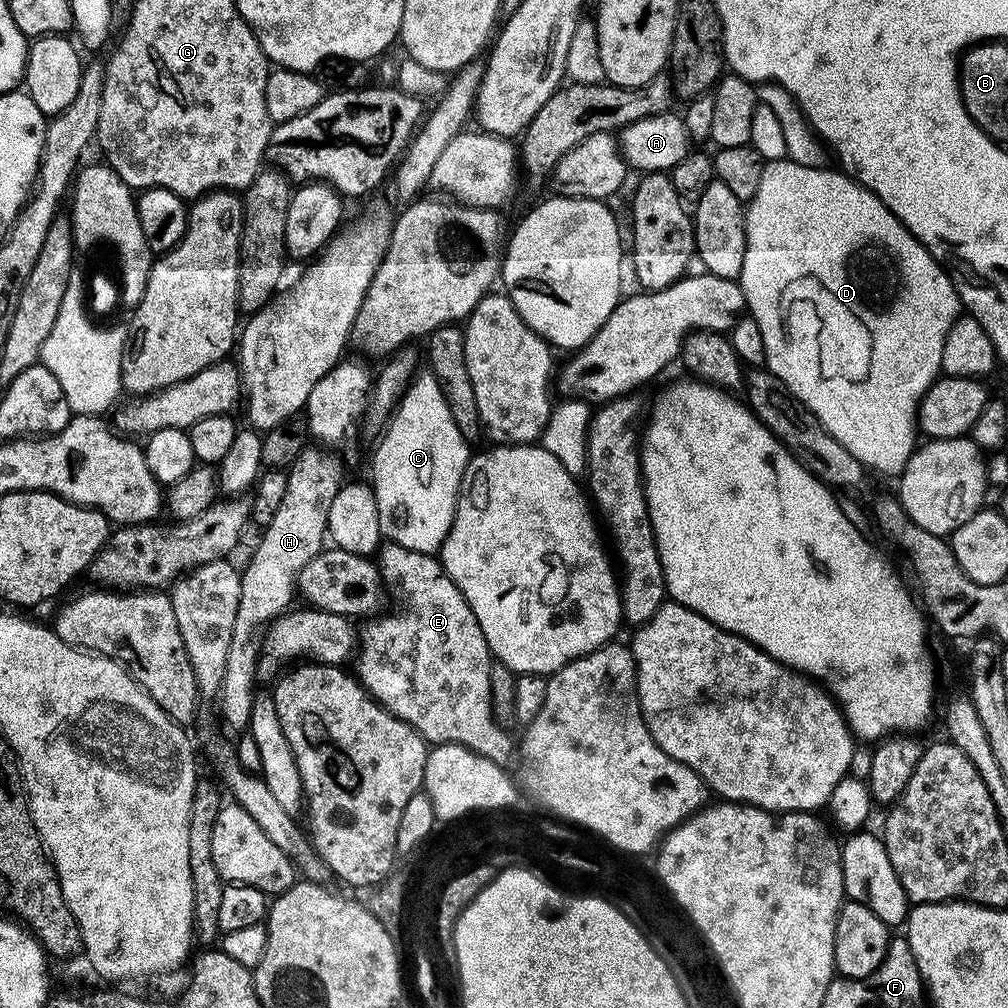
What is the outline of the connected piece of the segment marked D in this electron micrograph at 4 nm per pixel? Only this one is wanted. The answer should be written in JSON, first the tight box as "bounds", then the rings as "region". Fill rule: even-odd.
{"bounds":[739,158,962,477],"region":[[[787,158],[769,160],[762,170],[762,182],[758,182],[758,194],[747,201],[744,225],[746,226],[746,262],[742,262],[742,274],[739,286],[744,292],[744,303],[747,311],[758,322],[762,330],[762,339],[766,341],[766,358],[764,363],[769,372],[774,373],[822,422],[824,429],[865,469],[881,472],[884,476],[899,477],[906,462],[917,447],[918,409],[920,400],[928,387],[941,375],[942,346],[946,346],[946,334],[950,334],[950,326],[962,315],[962,305],[956,286],[949,278],[943,264],[939,264],[906,230],[906,226],[890,211],[868,188],[863,188],[851,176],[843,171],[827,172],[827,167],[811,168],[800,166]]]}

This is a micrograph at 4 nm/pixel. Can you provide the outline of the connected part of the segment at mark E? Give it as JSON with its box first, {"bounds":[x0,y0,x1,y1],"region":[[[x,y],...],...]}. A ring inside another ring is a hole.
{"bounds":[354,542,514,765],"region":[[[388,542],[379,549],[378,567],[385,589],[391,599],[393,596],[404,603],[404,612],[392,612],[389,616],[380,614],[363,621],[364,629],[361,627],[358,632],[358,655],[354,660],[356,679],[384,709],[406,721],[429,745],[461,744],[490,762],[507,765],[507,760],[514,756],[514,740],[492,716],[490,670],[494,657],[462,590],[458,590],[455,582],[444,573],[435,555],[413,552],[400,544]]]}

